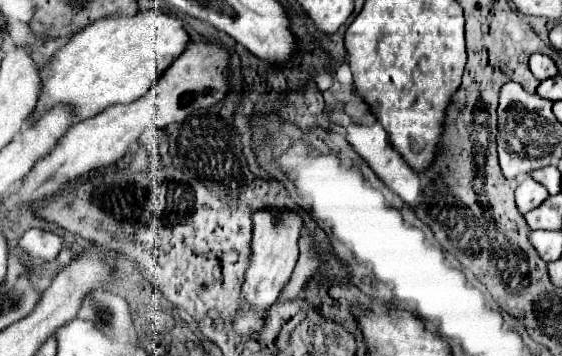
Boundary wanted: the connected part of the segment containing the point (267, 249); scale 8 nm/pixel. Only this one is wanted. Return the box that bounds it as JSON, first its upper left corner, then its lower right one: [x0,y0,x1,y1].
[233,212,301,336]

